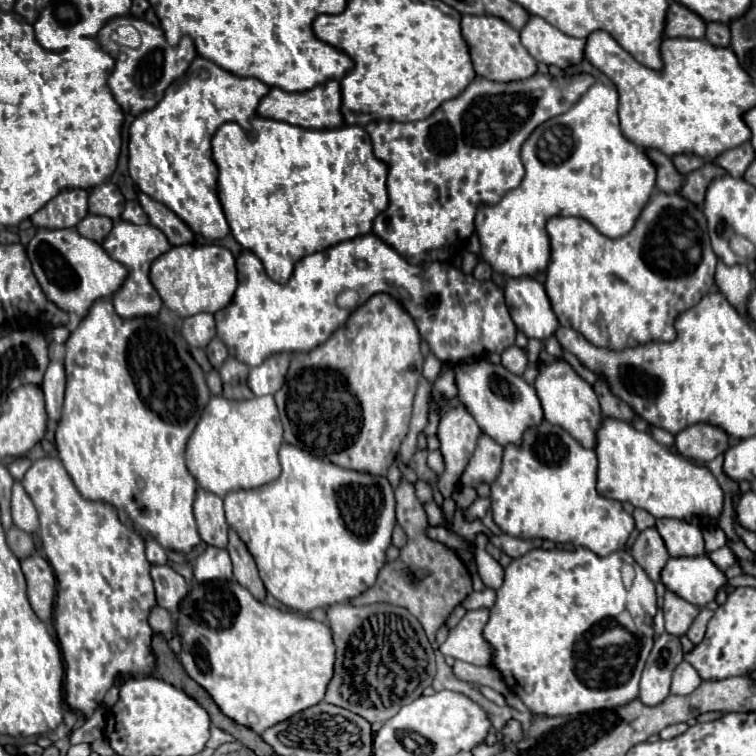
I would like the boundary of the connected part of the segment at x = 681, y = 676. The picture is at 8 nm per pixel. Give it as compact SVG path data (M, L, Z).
M681 661L681 663L675 667L675 671L673 671L671 693L675 693L675 695L689 695L689 693L693 693L699 685L701 685L701 677L697 675L697 671L695 671L689 663Z

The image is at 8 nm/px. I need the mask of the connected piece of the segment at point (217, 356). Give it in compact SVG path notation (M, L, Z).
M215 337L215 339L207 345L207 359L211 361L211 365L213 365L215 369L219 369L227 357L229 357L227 347L221 343L221 339Z

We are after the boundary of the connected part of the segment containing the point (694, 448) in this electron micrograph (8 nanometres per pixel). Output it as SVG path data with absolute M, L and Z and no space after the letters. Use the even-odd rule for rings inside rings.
M695 423L675 435L675 449L693 461L707 463L717 455L725 453L729 447L729 435L709 423Z

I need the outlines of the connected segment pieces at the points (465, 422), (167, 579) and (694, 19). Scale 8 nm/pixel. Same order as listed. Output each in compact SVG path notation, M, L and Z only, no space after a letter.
M455 407L455 409L449 409L445 415L441 415L439 419L439 429L437 429L437 439L439 439L439 451L441 451L441 457L443 457L443 463L445 463L445 471L439 475L439 491L443 493L445 497L445 503L443 503L443 511L445 511L445 517L447 517L447 525L451 525L451 517L453 517L453 511L455 511L455 503L451 501L451 493L455 489L455 485L459 483L461 479L461 473L465 471L471 455L473 455L473 449L477 445L477 439L481 435L481 429L477 427L475 419L465 411L465 407Z
M151 565L151 579L155 585L157 605L167 611L177 611L177 603L181 595L187 595L187 585L179 573L175 573L169 565Z
M671 1L665 15L665 37L701 39L705 35L705 21L683 5Z

